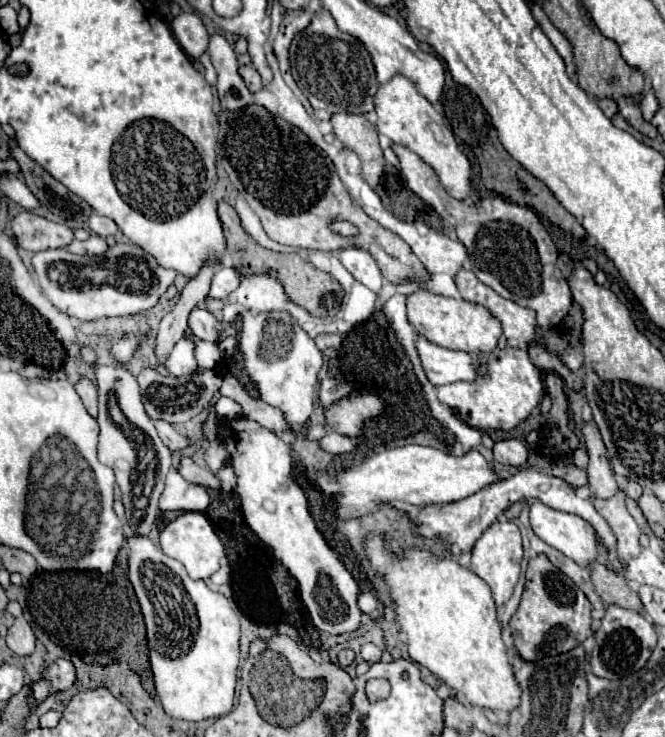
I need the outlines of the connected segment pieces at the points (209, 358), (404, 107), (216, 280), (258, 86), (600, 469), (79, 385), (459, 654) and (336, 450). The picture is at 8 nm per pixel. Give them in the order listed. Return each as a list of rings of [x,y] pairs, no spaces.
[[[188,332],[188,338],[192,340],[194,344],[194,356],[196,356],[196,362],[200,368],[204,370],[212,370],[216,368],[216,364],[220,362],[220,350],[218,350],[218,344],[214,342],[208,342],[208,340],[200,340],[198,336],[194,336],[192,332]]]
[[[394,76],[388,84],[378,88],[374,98],[376,114],[378,114],[378,132],[388,136],[392,142],[402,144],[416,152],[430,168],[434,168],[442,188],[456,200],[468,200],[472,192],[472,166],[464,152],[458,148],[452,130],[448,128],[442,114],[434,110],[434,106],[416,92],[414,84],[404,76]]]
[[[220,266],[212,278],[212,288],[210,288],[210,298],[222,300],[230,292],[234,292],[240,284],[240,272],[234,266]]]
[[[240,66],[240,76],[244,78],[244,82],[246,82],[250,92],[260,92],[264,88],[264,82],[262,82],[260,74],[256,72],[256,68],[252,68],[252,66]]]
[[[584,422],[582,426],[582,436],[588,452],[588,480],[590,480],[590,492],[598,498],[610,498],[616,492],[616,480],[614,472],[600,436],[600,430],[596,428],[594,422]]]
[[[80,378],[80,380],[76,382],[76,392],[80,394],[80,398],[82,398],[86,410],[88,410],[92,416],[96,416],[96,414],[98,414],[98,396],[96,396],[96,386],[94,386],[94,382],[88,380],[88,378]]]
[[[370,536],[366,544],[368,558],[376,572],[390,586],[390,594],[396,602],[396,620],[400,628],[408,634],[408,650],[410,658],[418,662],[421,678],[426,678],[430,672],[442,678],[450,688],[464,694],[472,706],[490,708],[494,712],[510,714],[520,706],[520,684],[516,684],[514,668],[508,658],[508,648],[502,642],[502,628],[496,618],[494,598],[484,580],[480,580],[474,572],[462,568],[452,558],[436,558],[428,552],[412,550],[402,560],[392,560],[390,552],[384,546],[382,536]]]
[[[332,432],[332,436],[326,436],[322,440],[322,446],[324,446],[324,450],[328,450],[332,454],[344,454],[344,452],[352,452],[358,448],[358,444],[354,440],[340,436],[340,434],[334,434],[334,432]]]

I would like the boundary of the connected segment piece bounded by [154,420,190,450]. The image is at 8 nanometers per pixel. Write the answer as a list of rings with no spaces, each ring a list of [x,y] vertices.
[[[156,420],[154,426],[156,426],[160,438],[164,440],[164,444],[166,444],[170,450],[182,450],[182,448],[186,448],[186,446],[190,444],[190,440],[184,438],[182,434],[178,434],[178,432],[172,428],[172,424],[168,424],[166,420]]]

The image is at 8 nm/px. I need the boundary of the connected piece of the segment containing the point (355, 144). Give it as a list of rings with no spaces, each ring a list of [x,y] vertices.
[[[334,114],[332,118],[334,134],[338,140],[358,154],[362,162],[362,174],[366,182],[376,188],[384,172],[384,154],[378,142],[376,128],[362,114]]]

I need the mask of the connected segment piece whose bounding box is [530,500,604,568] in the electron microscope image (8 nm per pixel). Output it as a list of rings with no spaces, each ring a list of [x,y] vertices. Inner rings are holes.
[[[532,500],[530,502],[530,524],[536,536],[540,536],[546,544],[560,550],[564,556],[572,558],[576,564],[584,568],[588,568],[592,560],[598,560],[598,556],[604,556],[604,548],[600,548],[600,540],[596,540],[596,532],[592,532],[592,526],[586,520],[580,520],[580,516],[558,512],[558,510],[544,506],[540,500]]]

